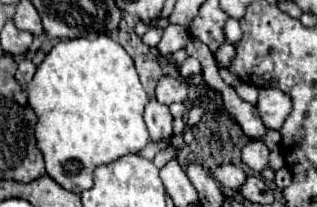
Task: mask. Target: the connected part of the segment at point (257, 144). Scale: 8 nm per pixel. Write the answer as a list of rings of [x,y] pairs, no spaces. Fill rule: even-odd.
[[[251,140],[243,148],[243,162],[255,172],[261,172],[263,168],[267,168],[269,166],[269,148],[265,146],[265,142]]]

